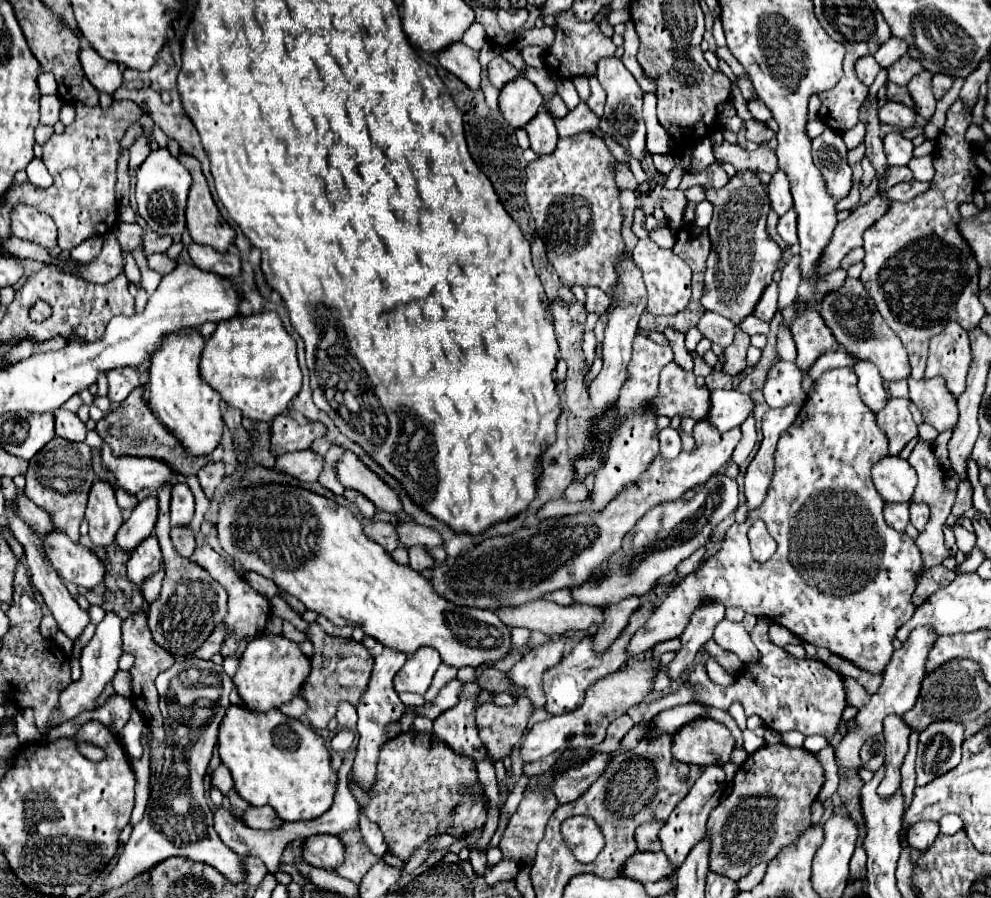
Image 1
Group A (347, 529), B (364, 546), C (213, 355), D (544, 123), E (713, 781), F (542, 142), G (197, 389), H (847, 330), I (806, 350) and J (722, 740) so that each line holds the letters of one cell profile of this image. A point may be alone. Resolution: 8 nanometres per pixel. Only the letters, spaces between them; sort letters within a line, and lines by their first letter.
A B
C
D F
E
G
H
I
J

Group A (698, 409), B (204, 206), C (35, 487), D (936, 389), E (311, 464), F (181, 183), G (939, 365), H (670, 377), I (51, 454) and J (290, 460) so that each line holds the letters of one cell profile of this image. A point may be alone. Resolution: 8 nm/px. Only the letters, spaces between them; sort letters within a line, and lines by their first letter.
A H
B
C I
D
E J
F
G

